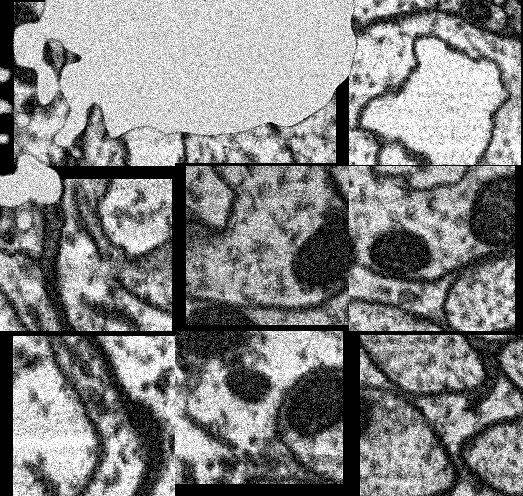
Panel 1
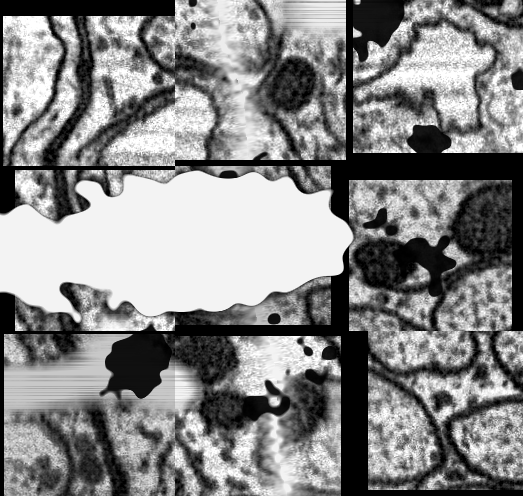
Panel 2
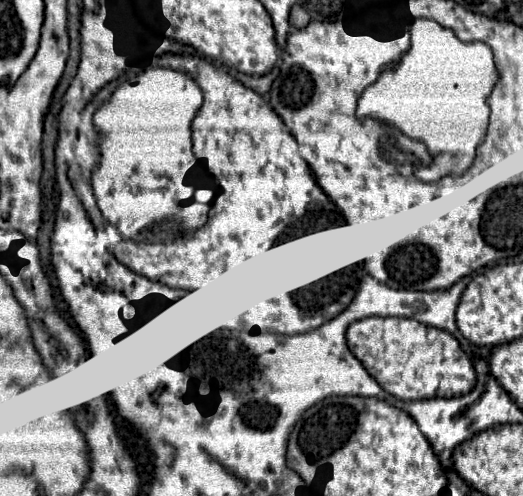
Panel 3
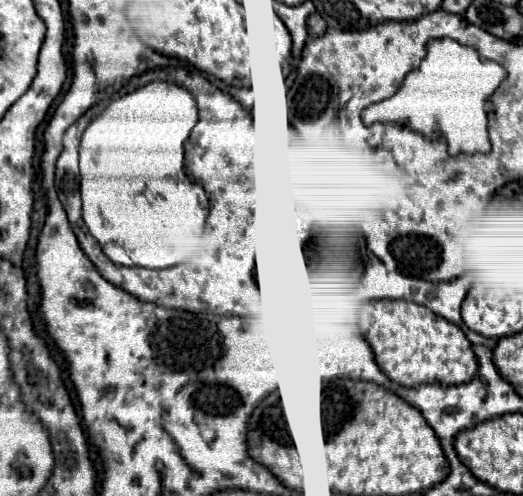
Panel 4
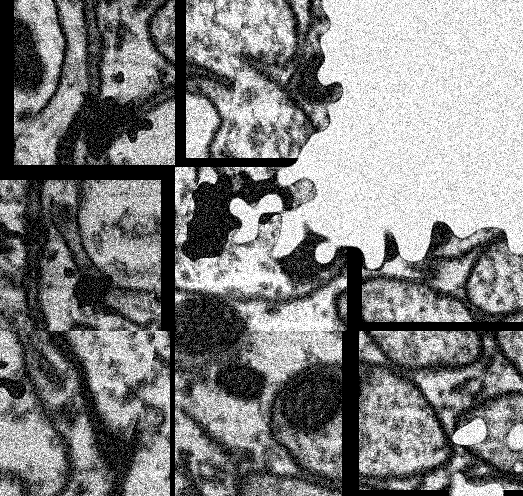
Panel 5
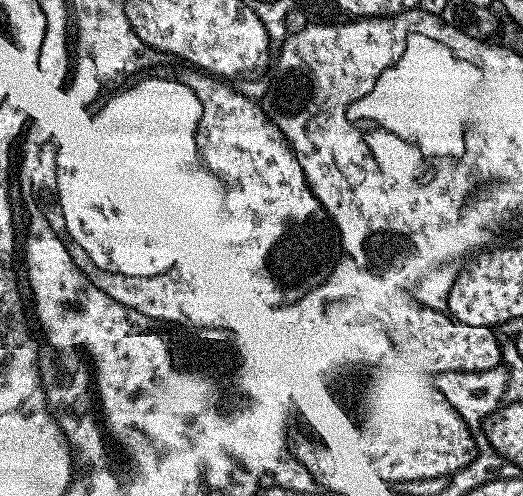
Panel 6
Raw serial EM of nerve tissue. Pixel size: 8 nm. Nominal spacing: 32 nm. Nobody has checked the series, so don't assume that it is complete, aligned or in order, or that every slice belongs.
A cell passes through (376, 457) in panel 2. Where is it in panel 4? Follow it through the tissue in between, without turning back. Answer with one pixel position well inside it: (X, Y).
(346, 436)

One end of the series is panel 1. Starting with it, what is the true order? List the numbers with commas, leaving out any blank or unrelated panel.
1, 3, 5, 6, 4, 2

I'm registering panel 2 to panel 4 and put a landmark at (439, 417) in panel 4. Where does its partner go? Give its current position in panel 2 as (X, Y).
(438, 403)

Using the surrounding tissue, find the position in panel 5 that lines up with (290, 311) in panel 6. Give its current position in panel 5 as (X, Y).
(302, 303)

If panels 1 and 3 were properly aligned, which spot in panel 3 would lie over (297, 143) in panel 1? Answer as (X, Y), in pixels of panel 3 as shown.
(302, 131)

